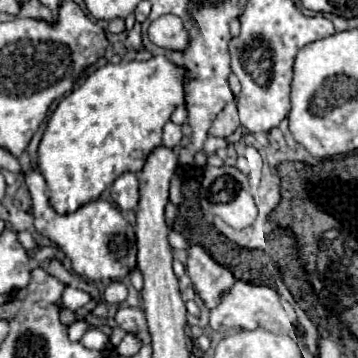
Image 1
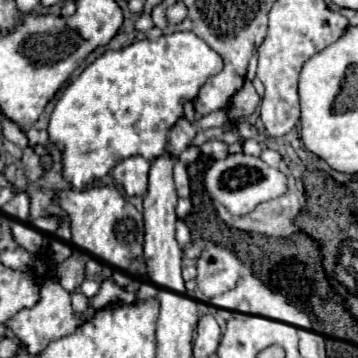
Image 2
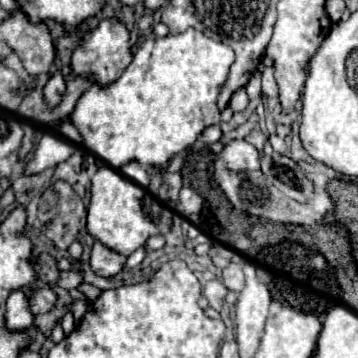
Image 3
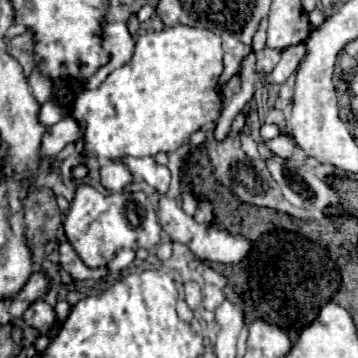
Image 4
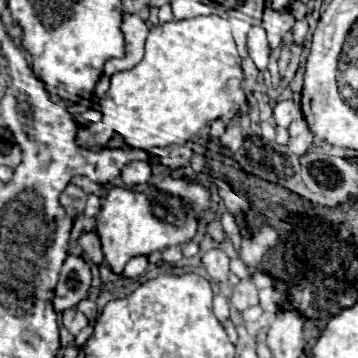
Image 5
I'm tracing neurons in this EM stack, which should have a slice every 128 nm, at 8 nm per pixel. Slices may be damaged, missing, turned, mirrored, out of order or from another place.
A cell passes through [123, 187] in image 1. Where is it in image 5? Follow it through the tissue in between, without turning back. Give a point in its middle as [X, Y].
[135, 174]

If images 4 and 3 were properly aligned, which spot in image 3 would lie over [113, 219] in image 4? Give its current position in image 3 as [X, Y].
[138, 209]

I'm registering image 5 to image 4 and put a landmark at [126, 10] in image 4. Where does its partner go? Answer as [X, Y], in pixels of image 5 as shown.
[129, 0]

